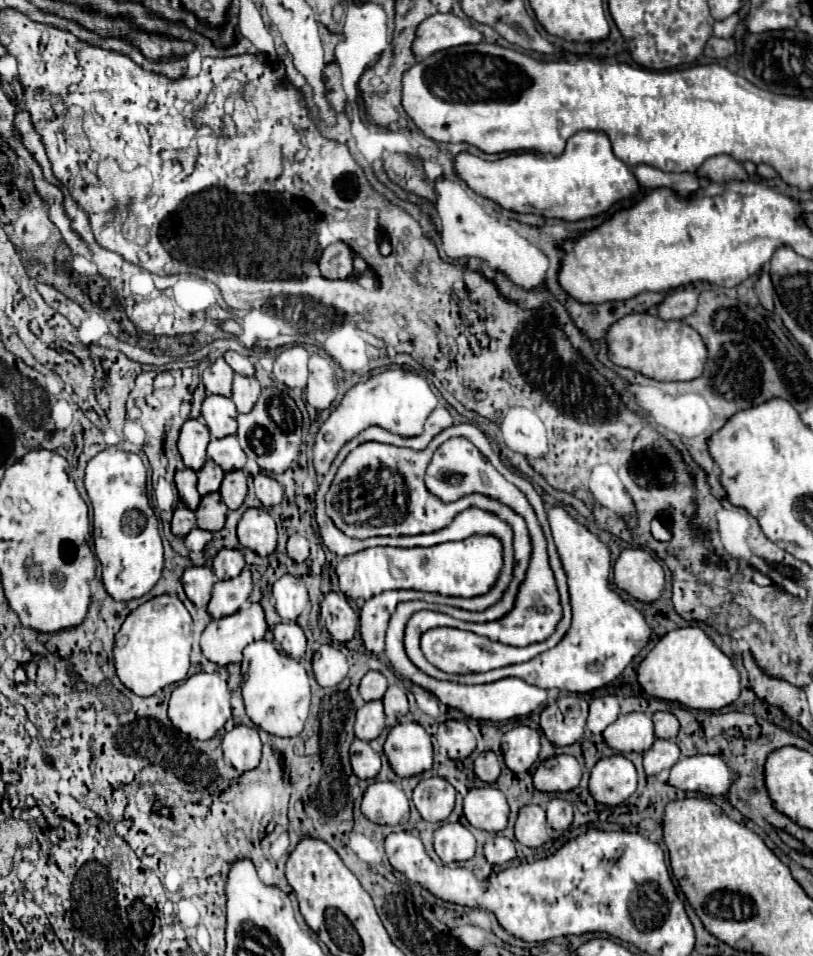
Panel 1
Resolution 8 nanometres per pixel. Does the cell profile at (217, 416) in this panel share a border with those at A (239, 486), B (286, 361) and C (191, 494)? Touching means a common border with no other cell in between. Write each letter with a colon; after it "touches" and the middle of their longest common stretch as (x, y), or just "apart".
A: apart
B: apart
C: apart

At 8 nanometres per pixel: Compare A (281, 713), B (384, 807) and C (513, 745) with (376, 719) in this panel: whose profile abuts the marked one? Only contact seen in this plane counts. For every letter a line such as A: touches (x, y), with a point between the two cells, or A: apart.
A: apart
B: apart
C: apart

